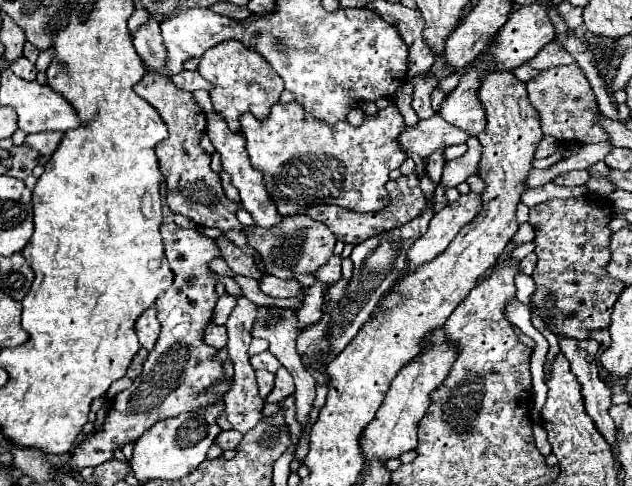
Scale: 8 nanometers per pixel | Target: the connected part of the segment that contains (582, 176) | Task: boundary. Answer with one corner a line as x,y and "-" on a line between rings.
582,169
582,171
572,171
566,175
560,175
554,183
556,185
566,185
566,187
574,187
574,185
586,185
586,181
590,179
590,171

